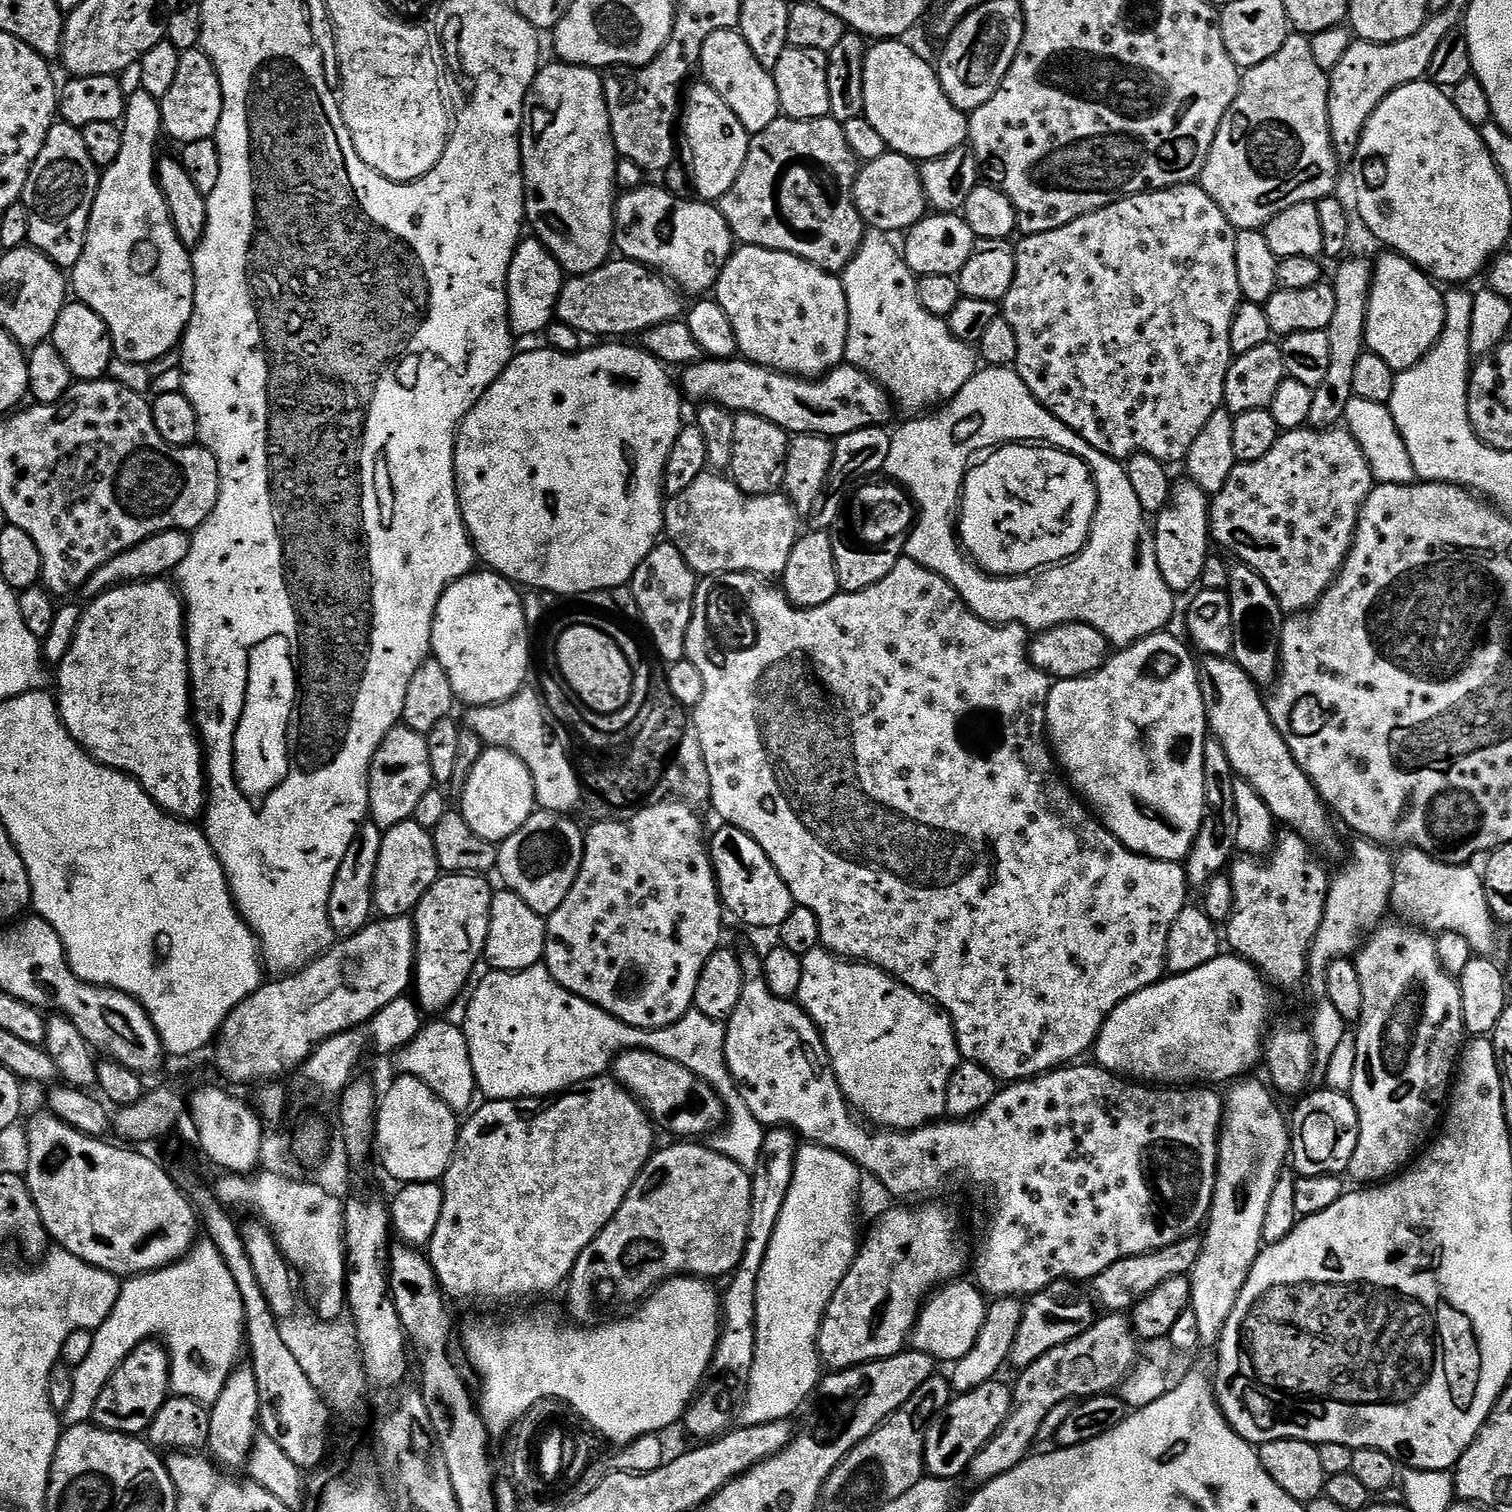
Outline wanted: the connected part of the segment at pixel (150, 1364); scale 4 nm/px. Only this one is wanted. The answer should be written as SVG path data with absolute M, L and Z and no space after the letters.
M155 1339L146 1340L120 1363L110 1382L106 1382L92 1411L91 1423L127 1436L147 1433L158 1410L162 1410L168 1401L171 1386L172 1360L168 1357L167 1347Z

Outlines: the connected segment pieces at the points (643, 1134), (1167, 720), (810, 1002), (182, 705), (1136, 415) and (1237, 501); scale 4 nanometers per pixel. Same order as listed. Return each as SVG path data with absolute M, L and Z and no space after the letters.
M607 1075L584 1080L581 1084L576 1084L573 1088L565 1088L563 1092L551 1098L488 1100L480 1109L478 1108L468 1116L473 1115L465 1124L463 1121L456 1138L452 1161L444 1171L442 1214L434 1230L434 1238L426 1246L426 1255L432 1261L432 1269L440 1287L444 1290L445 1297L452 1299L453 1296L456 1300L524 1300L527 1296L544 1296L567 1281L582 1250L590 1246L590 1242L598 1238L598 1234L611 1222L614 1214L618 1214L626 1194L630 1194L632 1184L652 1157L653 1121L644 1111L644 1105L631 1092L627 1092L623 1086L617 1084L615 1079Z
M1168 630L1156 632L1144 640L1139 640L1137 644L1121 647L1117 651L1120 652L1117 656L1116 653L1109 655L1108 661L1097 672L1092 672L1088 676L1080 676L1077 680L1055 681L1046 706L1046 736L1063 775L1109 832L1113 832L1129 850L1137 852L1140 856L1151 856L1154 860L1184 862L1188 859L1188 851L1194 846L1204 821L1202 762L1204 761L1204 741L1209 735L1209 730L1204 695L1200 685L1200 669L1198 660L1195 660L1197 657L1183 639L1180 641L1170 633L1171 631Z
M823 946L814 949L813 952L806 954L802 959L804 961L802 986L798 986L798 994L795 999L820 1031L820 1037L824 1040L824 1045L828 1051L828 1061L832 1063L836 1081L840 1084L849 1105L865 1121L871 1122L884 1130L915 1130L924 1124L930 1124L941 1119L946 1113L946 1086L950 1082L950 1074L954 1074L956 1067L962 1063L960 1047L956 1044L956 1029L953 1028L952 1020L948 1017L947 1012L937 1007L931 1000L919 996L917 992L910 990L905 984L899 983L895 976L889 976L887 972L882 972L879 968L873 968L871 964L853 962L833 956Z
M167 579L140 580L136 584L119 584L109 592L103 592L91 601L89 608L83 609L80 625L76 631L74 642L66 654L66 658L58 665L60 672L60 692L58 691L58 707L60 716L70 735L80 743L81 748L108 768L124 772L137 780L146 790L146 794L163 812L175 816L178 820L192 822L203 813L206 807L206 753L194 723L192 706L192 677L188 670L188 641L186 639L186 609L183 599L175 587L168 585Z
M1193 182L1191 184L1179 184L1173 188L1163 188L1157 192L1139 192L1136 196L1124 196L1118 202L1114 202L1102 210L1094 210L1090 214L1079 216L1074 222L1070 222L1058 230L1024 236L1021 239L1021 244L1017 243L1015 245L1016 273L1014 274L1014 286L1010 286L1010 294L1006 294L1006 298L1002 302L1002 318L1006 322L1010 322L1010 327L1014 329L1014 335L1018 338L1018 358L1014 365L1014 371L1022 378L1022 382L1026 382L1030 394L1034 394L1036 401L1049 414L1054 418L1058 418L1066 427L1079 434L1091 448L1111 456L1113 460L1124 462L1127 461L1129 456L1134 456L1138 452L1145 452L1154 458L1163 460L1165 465L1168 466L1173 466L1172 464L1178 463L1179 460L1181 463L1187 457L1190 446L1194 446L1194 438L1198 438L1198 434L1202 434L1202 426L1206 426L1206 422L1210 422L1210 414L1214 414L1224 403L1226 374L1234 359L1232 347L1230 346L1230 322L1234 322L1234 314L1242 303L1240 287L1238 286L1238 266L1234 263L1236 233L1237 229L1232 227L1232 223L1228 221L1226 214L1222 214L1218 202L1214 202L1214 198L1210 198L1210 194L1206 194L1203 186Z
M1311 426L1302 428L1293 428L1291 430L1281 431L1278 442L1270 449L1270 454L1265 454L1263 458L1258 458L1258 462L1246 462L1245 464L1237 462L1230 478L1226 478L1226 486L1217 496L1210 500L1210 536L1213 541L1216 540L1225 548L1225 553L1233 552L1235 559L1239 563L1247 564L1263 580L1266 586L1274 594L1274 598L1279 602L1281 609L1288 614L1303 614L1316 607L1318 601L1324 597L1324 591L1327 590L1340 573L1340 567L1344 564L1348 552L1352 548L1352 539L1356 536L1356 523L1360 517L1360 507L1366 502L1366 498L1372 493L1374 479L1370 468L1370 462L1363 453L1362 447L1358 444L1347 427L1337 426L1335 428L1318 429Z

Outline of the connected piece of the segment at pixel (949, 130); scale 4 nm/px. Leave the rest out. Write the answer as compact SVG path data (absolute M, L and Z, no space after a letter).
M896 38L881 39L868 49L863 115L886 138L891 151L909 156L913 162L933 160L969 143L969 117L950 102L940 85L937 69Z

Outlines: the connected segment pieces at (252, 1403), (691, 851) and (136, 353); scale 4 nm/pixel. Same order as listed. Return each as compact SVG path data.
M240 1366L232 1373L222 1394L218 1394L215 1404L210 1408L210 1438L206 1448L211 1459L228 1470L243 1469L248 1463L248 1455L252 1452L259 1428L258 1382L254 1382L251 1366Z
M668 798L665 804L648 804L638 809L629 820L604 820L592 829L589 827L584 833L584 857L578 878L574 878L574 886L570 886L570 894L566 894L562 906L558 906L558 910L554 910L554 914L546 920L548 933L543 963L547 964L552 977L578 998L606 1010L606 1014L635 1028L665 1028L685 1016L693 1007L692 999L702 966L706 966L708 959L722 944L720 927L724 924L726 909L720 899L720 890L716 887L716 872L712 868L710 844L706 832L704 836L704 824L696 817L696 812L693 805Z
M136 90L136 93L127 97L124 106L124 119L122 121L124 133L122 134L122 150L118 154L118 159L106 169L103 169L98 194L94 198L94 206L90 214L88 223L88 233L86 242L82 250L82 258L70 269L70 288L75 299L81 304L90 306L102 322L106 322L108 333L112 339L112 351L117 361L125 360L128 364L152 364L155 360L160 360L168 351L175 349L184 339L184 332L188 329L188 323L194 310L194 270L192 269L192 252L178 238L174 230L174 222L170 210L166 206L164 191L160 189L158 179L158 155L156 156L156 143L162 140L162 114L160 113L160 101L157 97L146 94L143 90Z

